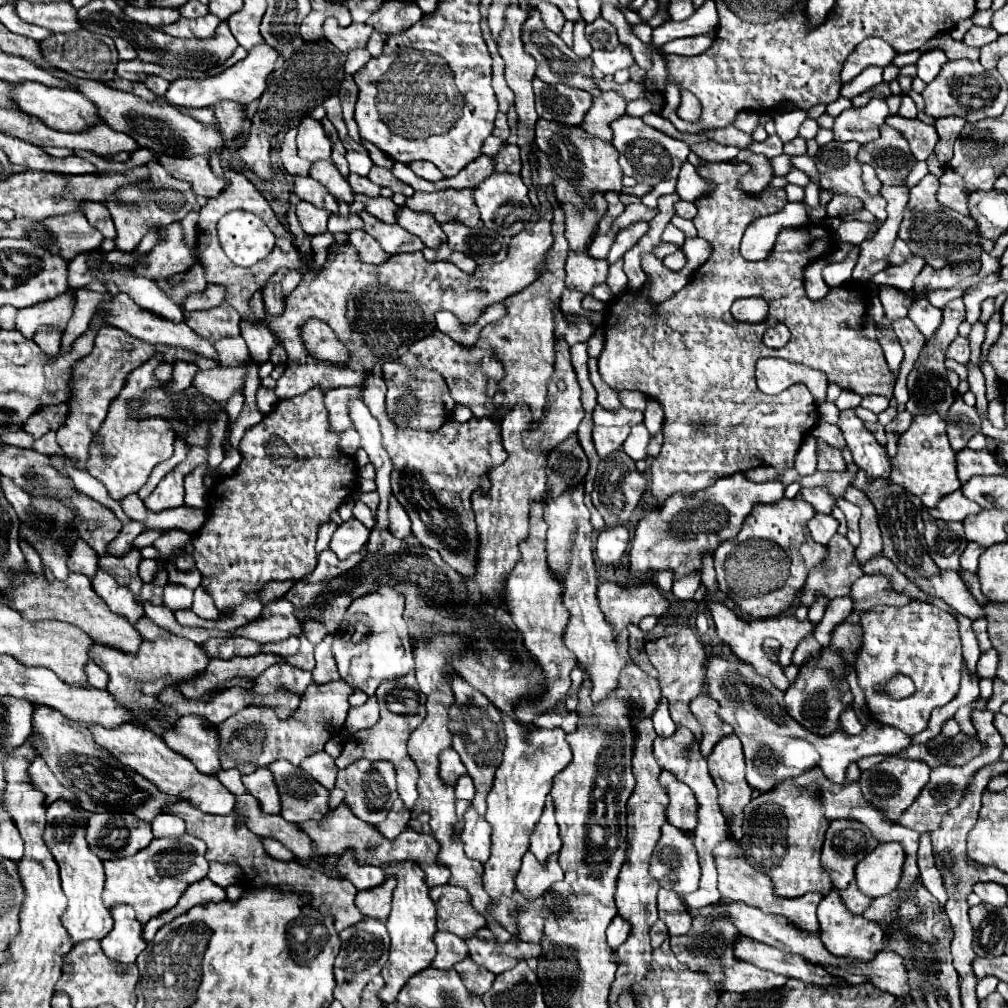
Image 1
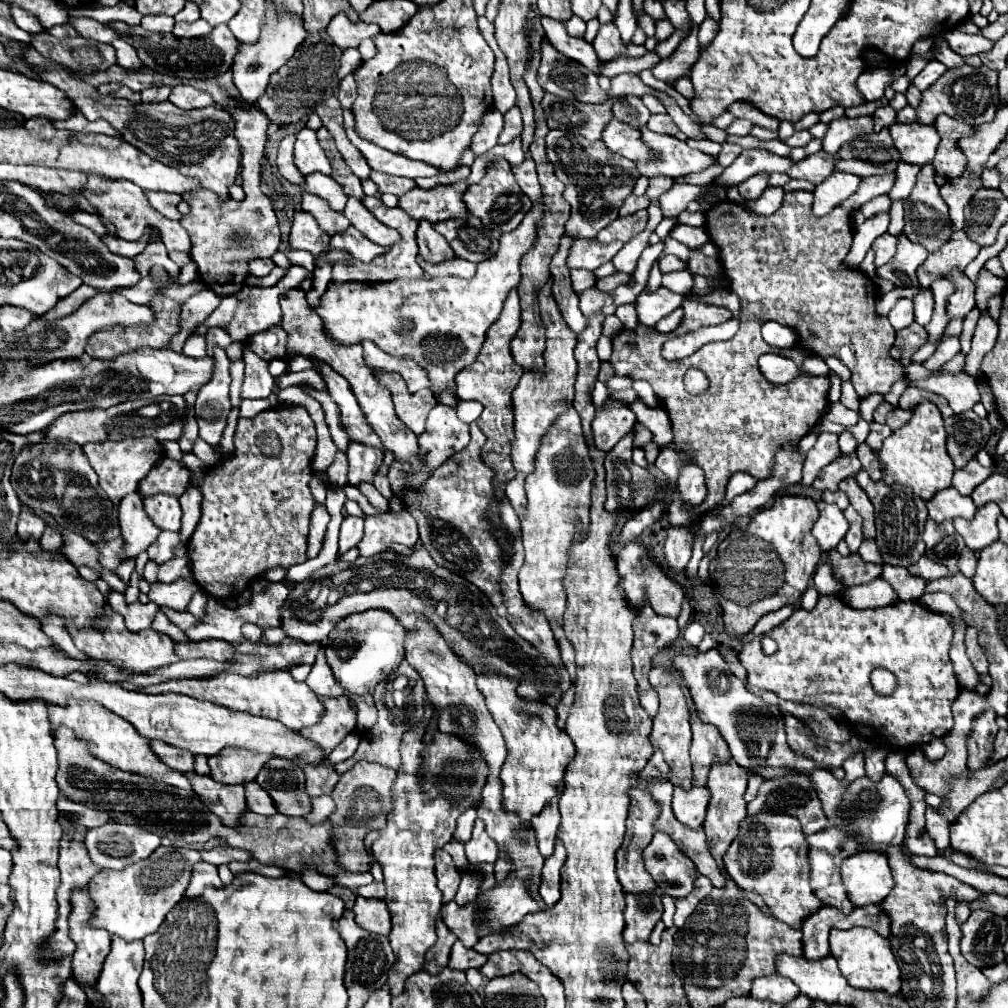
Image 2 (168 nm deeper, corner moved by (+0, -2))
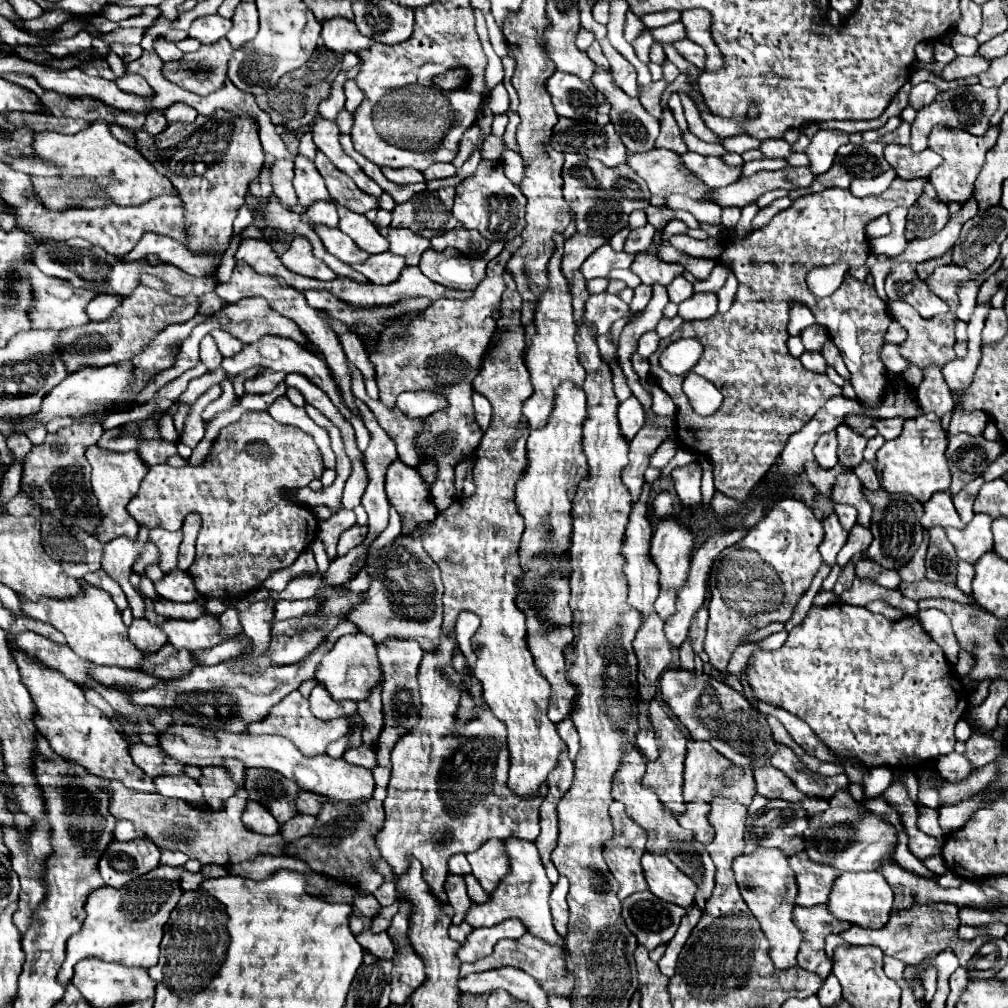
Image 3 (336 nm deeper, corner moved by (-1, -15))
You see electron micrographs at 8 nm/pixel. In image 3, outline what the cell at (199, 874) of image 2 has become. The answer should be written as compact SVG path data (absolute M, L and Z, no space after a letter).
M185 872L185 874L181 874L179 886L181 886L183 890L197 890L197 888L199 888L199 884L201 884L201 880L203 880L203 876L201 876L201 874Z

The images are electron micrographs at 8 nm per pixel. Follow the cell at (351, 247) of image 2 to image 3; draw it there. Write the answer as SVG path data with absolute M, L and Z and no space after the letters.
M383 252L369 256L367 264L355 264L353 268L363 276L367 276L373 284L391 284L399 278L401 270L405 268L405 260L403 256Z

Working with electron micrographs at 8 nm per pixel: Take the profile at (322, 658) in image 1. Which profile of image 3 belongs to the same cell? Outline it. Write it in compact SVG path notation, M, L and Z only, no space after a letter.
M319 684L313 688L311 696L309 696L309 704L311 704L311 712L319 718L319 720L331 720L337 716L351 716L357 712L357 704L355 702L335 702L331 700L331 696L327 696L325 688L319 688Z

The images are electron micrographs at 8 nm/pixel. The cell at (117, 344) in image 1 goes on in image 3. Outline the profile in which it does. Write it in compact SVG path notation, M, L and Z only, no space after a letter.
M137 286L129 296L123 298L121 306L108 320L91 321L83 326L63 330L59 336L59 356L69 374L81 368L103 368L109 364L119 364L123 360L131 360L131 356L147 346L165 326L191 320L197 314L197 308L199 302L195 296L177 298L161 290Z

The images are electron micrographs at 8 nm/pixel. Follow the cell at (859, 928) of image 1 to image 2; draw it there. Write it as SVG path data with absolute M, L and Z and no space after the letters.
M854 927L848 931L832 929L830 933L830 955L838 961L842 975L848 979L852 987L858 989L884 989L888 993L900 991L900 969L896 957L892 955L890 943L886 937L878 935L874 929Z

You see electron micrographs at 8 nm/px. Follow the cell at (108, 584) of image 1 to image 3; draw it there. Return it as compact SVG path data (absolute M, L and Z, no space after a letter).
M145 618L133 620L133 624L129 626L129 640L141 652L147 652L147 654L161 650L167 644L167 636L163 636L163 632L159 632L157 624L149 624Z

